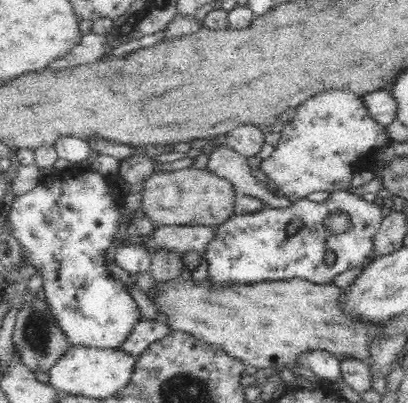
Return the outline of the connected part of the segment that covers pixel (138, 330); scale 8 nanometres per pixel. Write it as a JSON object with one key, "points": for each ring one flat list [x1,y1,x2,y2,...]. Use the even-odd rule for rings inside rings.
{"points":[[144,319,135,326,132,334,126,339,124,348,127,353,139,356,143,351,147,351,153,343,169,337,174,330,165,321]]}

